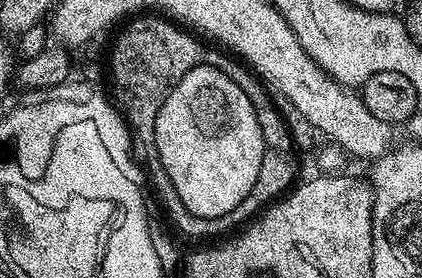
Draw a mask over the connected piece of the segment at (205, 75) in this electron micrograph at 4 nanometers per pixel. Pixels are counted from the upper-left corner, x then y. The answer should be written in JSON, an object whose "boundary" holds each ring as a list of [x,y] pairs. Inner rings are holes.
{"boundary":[[[200,64],[187,70],[171,94],[167,94],[167,102],[163,102],[155,118],[155,142],[163,170],[167,170],[167,178],[171,178],[175,185],[180,185],[181,179],[189,172],[189,156],[193,159],[193,168],[197,171],[195,211],[199,218],[219,218],[251,193],[251,188],[259,178],[266,150],[263,131],[259,128],[259,118],[255,114],[255,106],[251,106],[251,98],[247,98],[247,94],[243,94],[243,90],[239,90],[239,86],[235,86],[235,82],[227,78],[220,68],[212,68],[209,64]]]}

